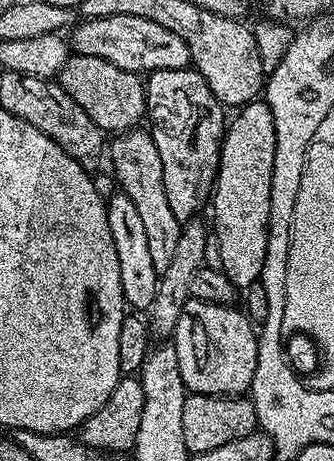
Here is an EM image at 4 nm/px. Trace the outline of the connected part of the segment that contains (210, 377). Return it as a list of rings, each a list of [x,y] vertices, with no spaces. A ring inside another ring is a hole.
[[[188,302],[179,316],[171,345],[177,349],[186,391],[241,396],[252,387],[257,363],[258,331],[244,309],[206,302]]]

